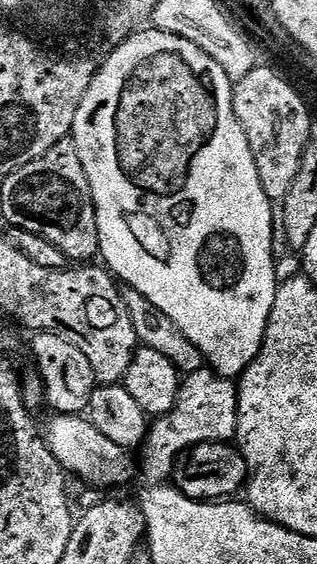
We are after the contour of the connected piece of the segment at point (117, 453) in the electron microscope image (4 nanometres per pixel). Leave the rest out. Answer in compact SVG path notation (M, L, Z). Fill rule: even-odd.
M60 414L52 417L54 420L49 424L47 431L47 443L55 458L61 463L66 473L78 476L97 488L117 488L125 484L133 476L135 466L129 462L130 453L126 449L115 446L111 438L99 434L95 426L84 415L62 416Z

